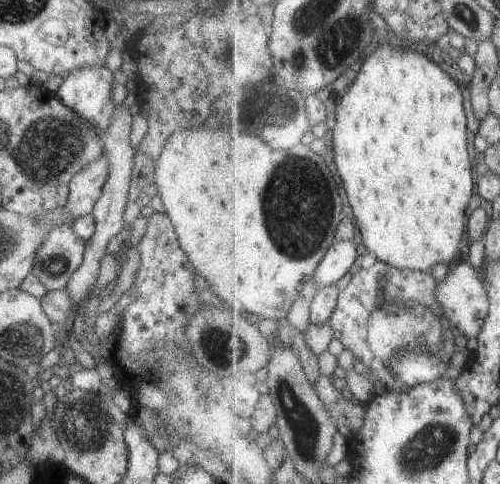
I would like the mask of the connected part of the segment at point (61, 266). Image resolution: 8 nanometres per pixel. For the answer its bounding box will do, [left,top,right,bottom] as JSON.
[32,224,86,291]

